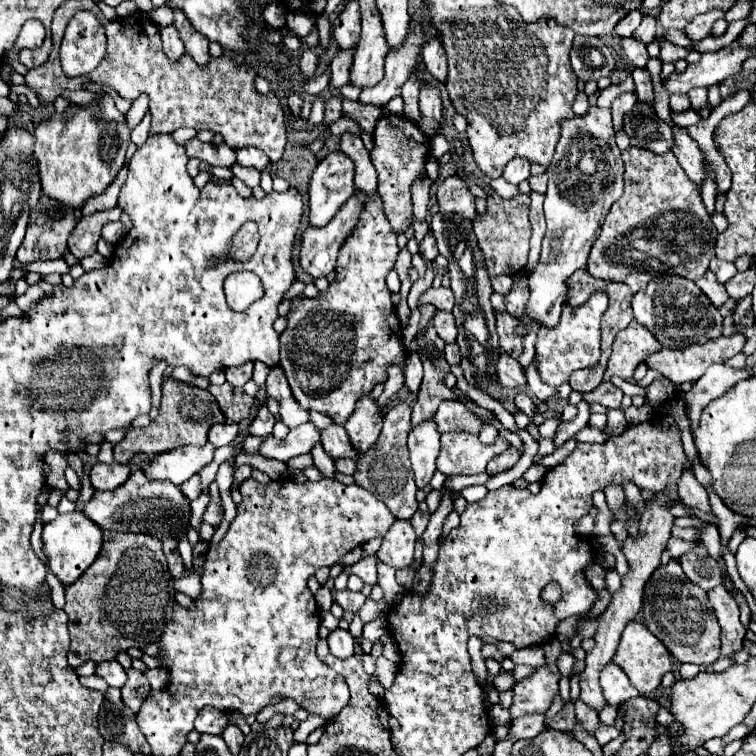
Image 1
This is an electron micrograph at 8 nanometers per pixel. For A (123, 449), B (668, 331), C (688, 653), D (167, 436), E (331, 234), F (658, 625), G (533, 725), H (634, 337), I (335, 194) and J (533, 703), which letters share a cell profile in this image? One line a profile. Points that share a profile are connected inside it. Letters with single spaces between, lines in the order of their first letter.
A D
B
C F
E
G
H
I
J

